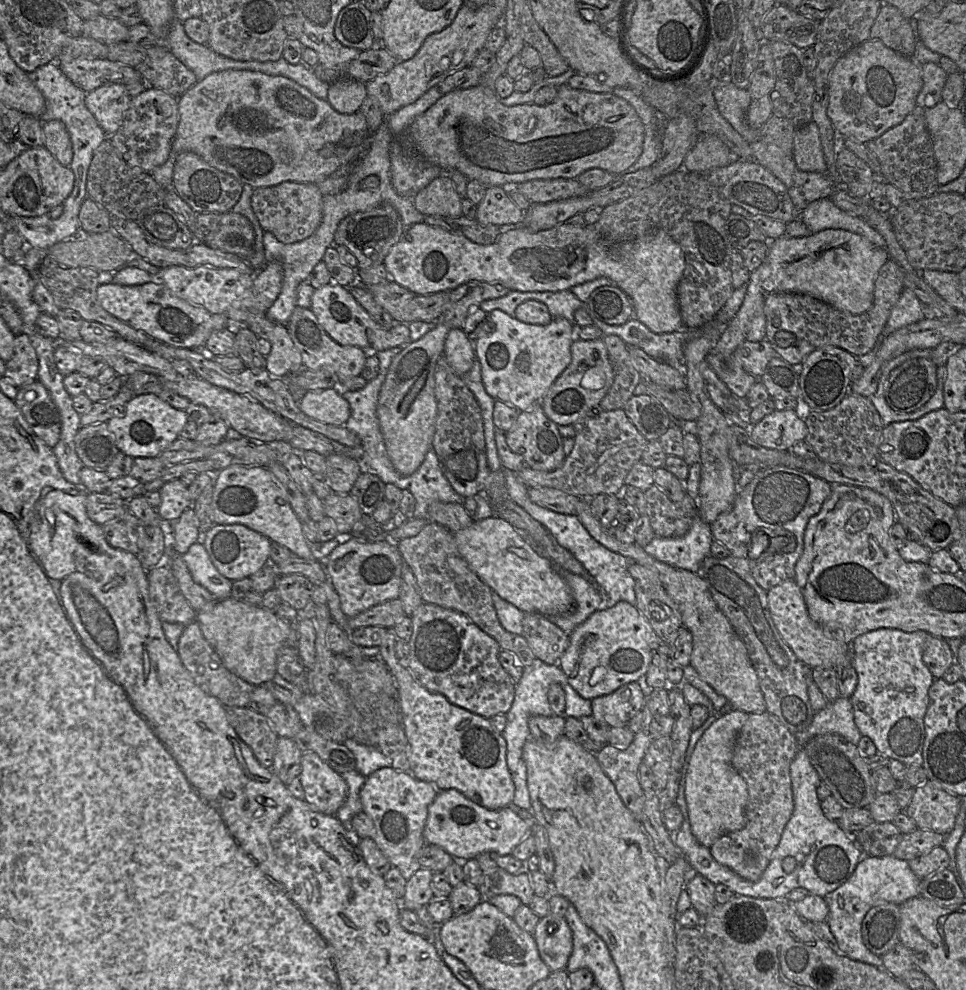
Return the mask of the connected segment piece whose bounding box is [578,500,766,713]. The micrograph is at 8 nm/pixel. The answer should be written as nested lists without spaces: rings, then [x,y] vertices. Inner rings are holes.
[[[584,500],[585,509],[578,515],[589,534],[601,545],[619,553],[635,563],[657,573],[667,594],[677,603],[683,626],[692,634],[690,665],[698,675],[723,695],[732,709],[746,713],[763,713],[766,703],[760,688],[757,673],[749,659],[747,649],[728,619],[715,603],[706,582],[697,573],[673,567],[647,554],[637,543],[623,543],[610,535],[592,514],[589,500]]]

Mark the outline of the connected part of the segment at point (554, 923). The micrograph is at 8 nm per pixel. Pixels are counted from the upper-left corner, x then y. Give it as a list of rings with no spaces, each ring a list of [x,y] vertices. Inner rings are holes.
[[[548,913],[540,918],[532,935],[551,972],[566,970],[573,951],[573,934],[566,918]]]

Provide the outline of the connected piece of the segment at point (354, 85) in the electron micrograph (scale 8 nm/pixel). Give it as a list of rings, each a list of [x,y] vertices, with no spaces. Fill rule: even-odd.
[[[344,77],[329,84],[326,100],[338,113],[352,114],[359,111],[366,97],[364,83]]]

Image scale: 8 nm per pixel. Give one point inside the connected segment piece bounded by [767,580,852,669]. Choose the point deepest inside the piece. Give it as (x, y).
(806, 638)

